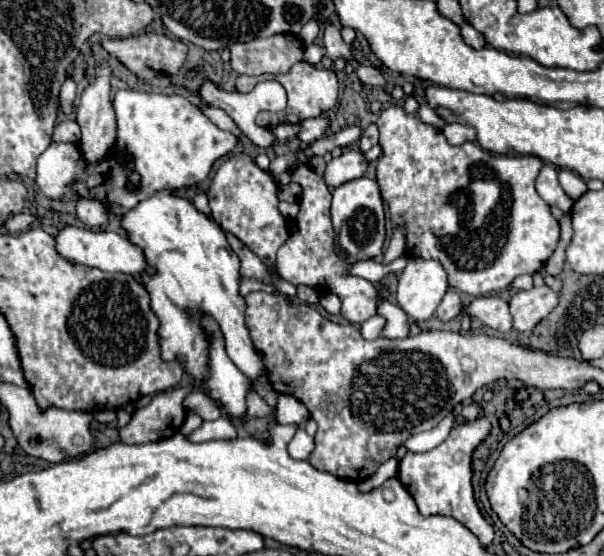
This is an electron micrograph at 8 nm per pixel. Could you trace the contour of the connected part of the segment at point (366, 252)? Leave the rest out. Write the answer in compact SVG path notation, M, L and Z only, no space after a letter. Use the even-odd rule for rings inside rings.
M362 176L362 178L356 178L354 182L344 182L342 186L338 186L332 194L330 218L336 232L338 252L346 262L356 264L360 260L382 256L382 244L386 238L384 204L382 204L382 196L376 180Z

